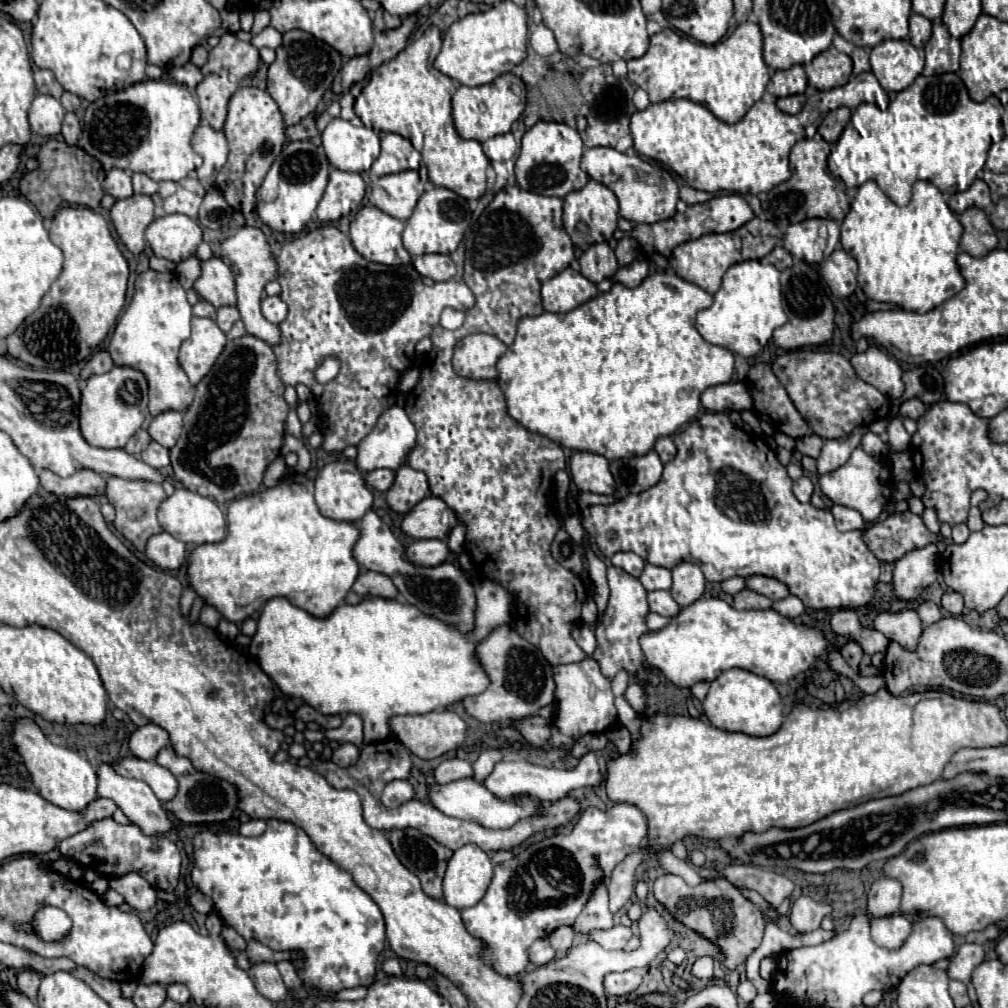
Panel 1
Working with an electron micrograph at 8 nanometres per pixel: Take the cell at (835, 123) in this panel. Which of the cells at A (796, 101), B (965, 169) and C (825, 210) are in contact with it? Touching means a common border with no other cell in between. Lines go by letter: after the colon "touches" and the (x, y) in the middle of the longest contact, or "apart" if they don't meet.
A: apart
B: touches (844, 127)
C: touches (824, 140)

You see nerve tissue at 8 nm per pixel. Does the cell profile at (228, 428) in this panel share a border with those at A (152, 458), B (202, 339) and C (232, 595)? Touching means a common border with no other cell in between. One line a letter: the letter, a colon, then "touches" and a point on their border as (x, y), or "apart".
A: touches (169, 456)
B: touches (213, 364)
C: touches (243, 495)

